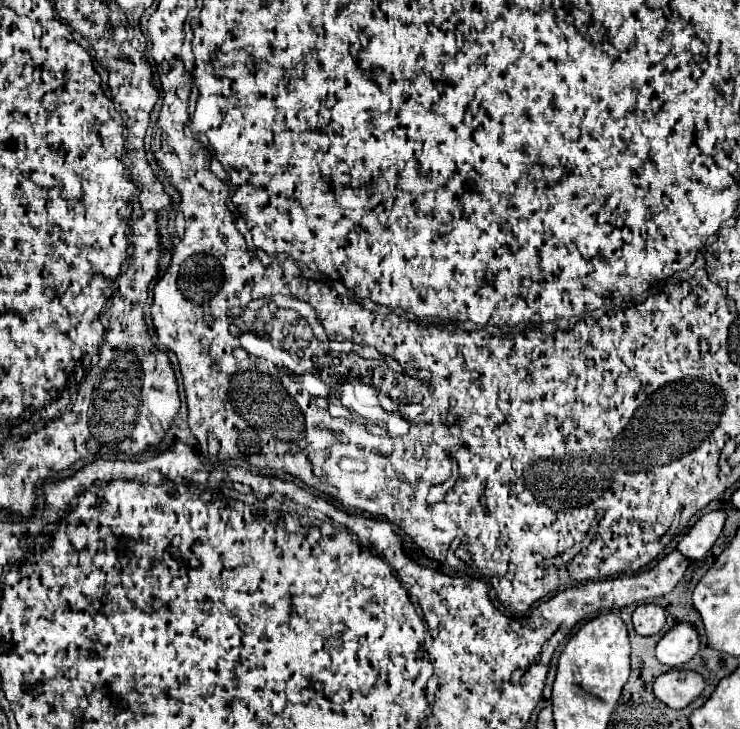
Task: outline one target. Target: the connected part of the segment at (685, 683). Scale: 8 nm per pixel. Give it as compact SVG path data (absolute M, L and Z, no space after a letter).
M670 670L654 680L654 696L668 708L680 710L692 704L704 690L704 678L694 670Z

